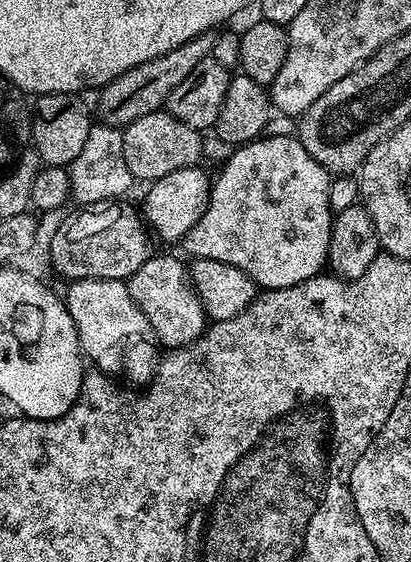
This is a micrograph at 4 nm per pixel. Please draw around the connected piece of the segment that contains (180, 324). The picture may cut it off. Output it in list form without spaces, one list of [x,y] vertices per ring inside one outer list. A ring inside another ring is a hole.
[[[152,254],[136,274],[126,281],[132,294],[132,302],[140,306],[144,318],[148,318],[148,326],[156,334],[159,345],[163,349],[173,350],[188,346],[197,340],[208,327],[206,307],[190,282],[190,269],[187,261],[177,260],[174,256],[158,256]]]

